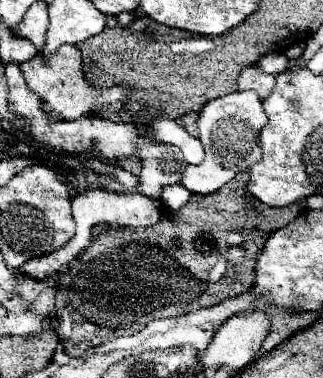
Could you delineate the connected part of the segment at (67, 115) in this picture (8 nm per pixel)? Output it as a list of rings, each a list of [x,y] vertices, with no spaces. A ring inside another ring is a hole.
[[[64,45],[50,59],[44,59],[38,53],[30,61],[20,63],[20,69],[28,81],[28,87],[36,95],[40,95],[60,119],[78,119],[82,115],[100,113],[100,111],[112,111],[112,113],[120,115],[120,109],[124,109],[124,105],[126,105],[130,87],[112,85],[112,87],[96,89],[94,85],[90,85],[84,77],[84,71],[82,71],[82,57],[74,55],[74,49],[78,49],[78,47]]]

